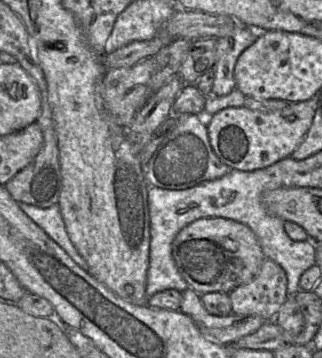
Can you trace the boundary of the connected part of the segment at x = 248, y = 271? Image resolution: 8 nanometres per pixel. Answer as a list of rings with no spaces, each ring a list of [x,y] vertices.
[[[223,217],[200,218],[181,229],[172,242],[172,257],[189,288],[199,295],[212,292],[229,294],[235,288],[250,282],[266,258],[256,235],[247,225]]]

